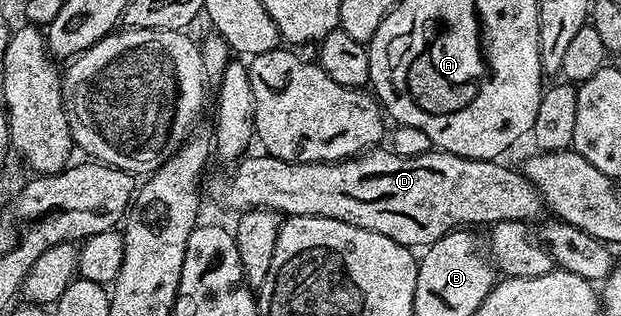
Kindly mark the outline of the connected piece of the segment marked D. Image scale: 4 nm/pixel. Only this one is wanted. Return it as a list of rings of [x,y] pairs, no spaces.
[[[370,148],[354,158],[341,162],[288,162],[272,158],[264,152],[242,157],[234,172],[225,175],[215,184],[216,192],[224,204],[236,212],[250,209],[276,210],[283,216],[306,214],[316,218],[343,220],[383,236],[391,236],[399,244],[410,248],[428,248],[433,242],[458,228],[469,228],[472,222],[524,222],[543,210],[541,193],[527,181],[524,173],[508,170],[497,160],[464,158],[446,150],[432,148],[419,155],[397,155],[391,148]]]

